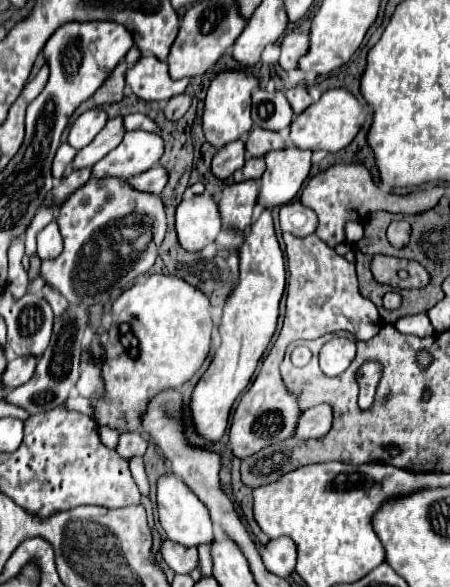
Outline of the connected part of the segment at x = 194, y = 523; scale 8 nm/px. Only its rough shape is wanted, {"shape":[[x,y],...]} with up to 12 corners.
{"shape":[[172,475],[156,481],[158,519],[182,545],[214,541],[206,505]]}

